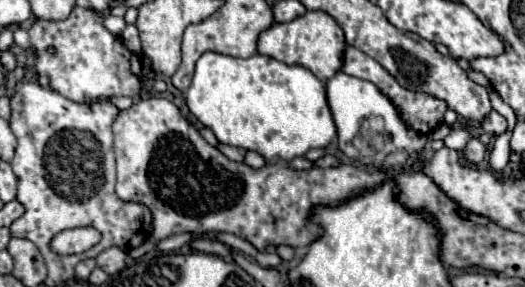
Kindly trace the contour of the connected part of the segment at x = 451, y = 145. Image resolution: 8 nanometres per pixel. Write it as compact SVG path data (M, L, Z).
M458 129L458 131L452 131L446 139L444 139L444 145L448 147L448 149L464 149L466 147L466 143L468 143L468 133L464 131L464 129Z

